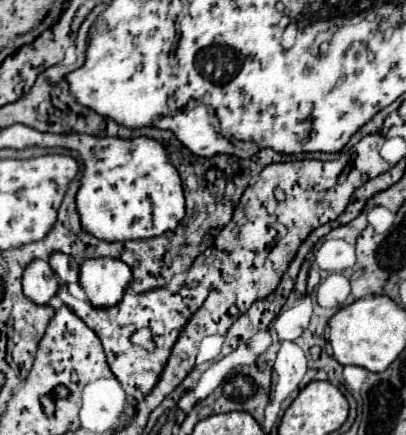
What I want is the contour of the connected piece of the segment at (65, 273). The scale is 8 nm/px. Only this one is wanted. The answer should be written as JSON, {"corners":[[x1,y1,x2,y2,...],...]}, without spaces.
{"corners":[[53,253,51,259,49,259,49,265,55,271,55,275,61,279,63,285,79,281,79,271,75,271,77,269,77,261,71,255]]}

